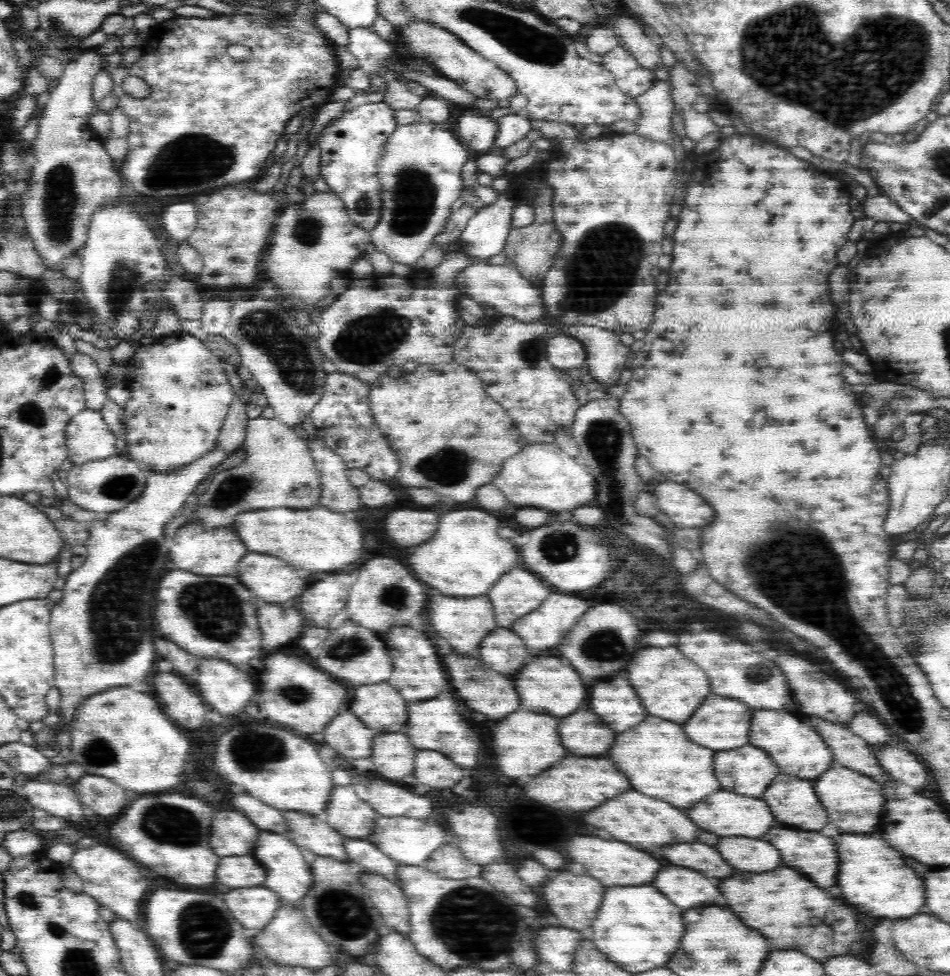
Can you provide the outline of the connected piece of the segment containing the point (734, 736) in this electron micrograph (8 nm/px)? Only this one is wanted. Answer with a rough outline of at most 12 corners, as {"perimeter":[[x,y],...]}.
{"perimeter":[[712,694],[682,725],[712,750],[749,744],[754,710]]}

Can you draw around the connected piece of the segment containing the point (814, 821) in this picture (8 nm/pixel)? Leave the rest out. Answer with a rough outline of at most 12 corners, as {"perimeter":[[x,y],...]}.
{"perimeter":[[778,774],[762,798],[776,822],[820,830],[816,780]]}

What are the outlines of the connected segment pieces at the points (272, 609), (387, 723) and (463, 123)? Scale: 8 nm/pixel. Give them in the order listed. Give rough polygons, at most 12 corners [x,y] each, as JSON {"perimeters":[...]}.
{"perimeters":[[[257,608],[264,648],[296,640],[304,630],[298,610]],[[388,682],[354,690],[350,712],[398,732],[409,701]],[[467,110],[457,139],[475,157],[495,148],[498,122]]]}

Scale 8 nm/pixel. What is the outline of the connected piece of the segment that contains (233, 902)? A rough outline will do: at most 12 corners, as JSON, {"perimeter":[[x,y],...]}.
{"perimeter":[[265,884],[222,898],[247,929],[263,929],[282,905]]}

